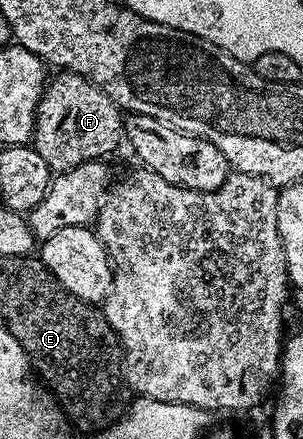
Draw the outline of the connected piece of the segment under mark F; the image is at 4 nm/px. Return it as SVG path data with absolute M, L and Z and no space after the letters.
M57 72L46 81L37 105L31 145L47 160L50 171L73 170L84 162L104 159L123 142L123 114L110 98L83 76Z

